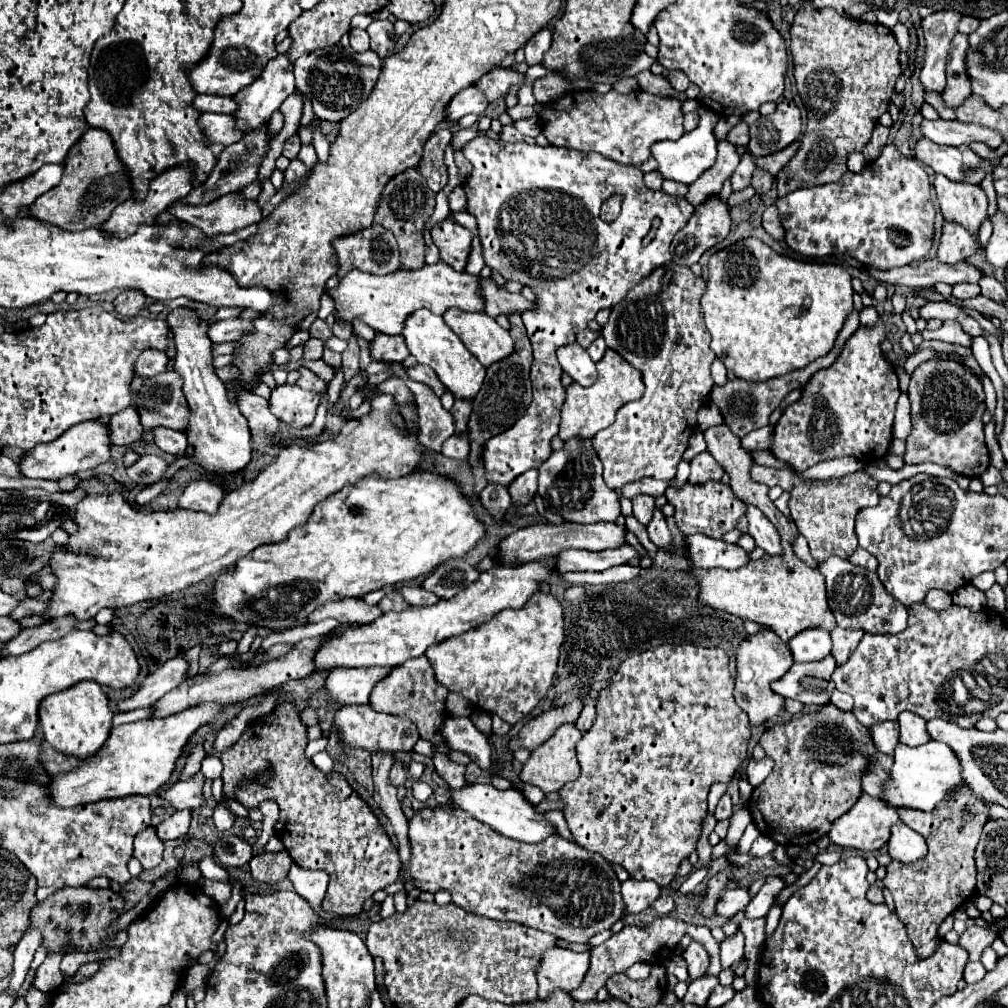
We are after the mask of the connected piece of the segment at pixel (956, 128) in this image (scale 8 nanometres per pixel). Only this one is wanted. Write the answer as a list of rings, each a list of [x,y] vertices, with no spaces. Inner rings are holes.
[[[922,119],[920,131],[924,137],[932,139],[934,143],[952,145],[952,147],[968,145],[970,141],[980,141],[980,143],[986,143],[988,147],[996,149],[1002,143],[1002,141],[998,141],[996,133],[990,133],[990,129],[982,129],[980,125],[974,125],[974,123],[960,123],[956,119],[954,121]]]

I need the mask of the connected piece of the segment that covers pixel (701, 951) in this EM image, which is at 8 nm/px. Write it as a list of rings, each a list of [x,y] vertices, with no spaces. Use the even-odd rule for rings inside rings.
[[[692,941],[692,943],[686,947],[686,951],[684,951],[682,957],[684,957],[686,963],[688,963],[688,973],[690,973],[690,979],[692,979],[692,981],[698,979],[698,977],[702,977],[704,971],[706,971],[706,967],[708,967],[708,963],[710,963],[708,951],[706,951],[704,945],[698,943],[698,941]]]

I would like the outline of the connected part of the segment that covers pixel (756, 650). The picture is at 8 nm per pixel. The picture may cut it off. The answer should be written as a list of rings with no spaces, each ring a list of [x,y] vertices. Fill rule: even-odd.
[[[758,633],[750,635],[736,653],[736,665],[738,665],[738,675],[736,675],[736,689],[734,689],[734,699],[742,711],[748,713],[750,725],[760,727],[764,725],[770,717],[778,717],[786,713],[784,707],[784,697],[774,693],[770,689],[770,683],[778,681],[780,677],[786,675],[786,671],[792,667],[794,657],[788,649],[788,643],[782,641],[774,633]]]

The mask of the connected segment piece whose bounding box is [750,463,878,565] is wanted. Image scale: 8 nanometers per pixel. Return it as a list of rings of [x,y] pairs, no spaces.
[[[752,465],[750,477],[768,487],[780,485],[784,491],[792,493],[790,499],[790,517],[798,525],[798,531],[808,539],[810,553],[822,565],[828,557],[848,559],[856,549],[856,533],[854,533],[854,517],[864,507],[874,507],[878,503],[876,481],[866,471],[856,471],[844,477],[834,477],[828,481],[810,481],[802,479],[792,471]]]

